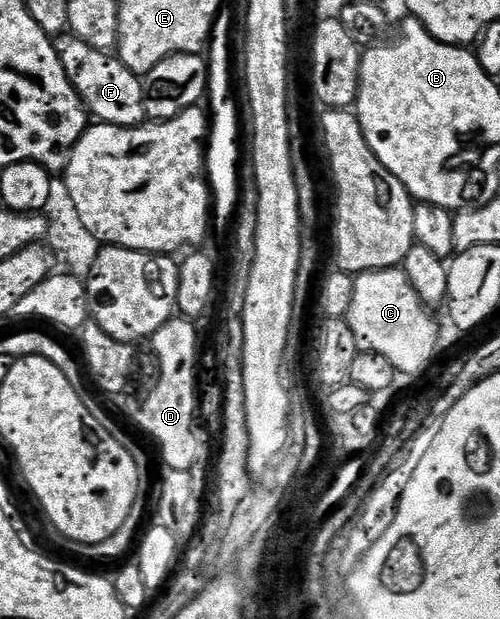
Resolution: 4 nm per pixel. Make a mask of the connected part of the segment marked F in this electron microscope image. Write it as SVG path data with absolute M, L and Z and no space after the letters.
M70 31L56 36L54 42L57 55L61 59L61 67L65 67L65 75L73 83L88 114L96 122L120 125L126 129L144 124L147 112L140 74L129 71L129 67L125 67L118 56L112 55L106 49L89 47L89 43L77 39Z

